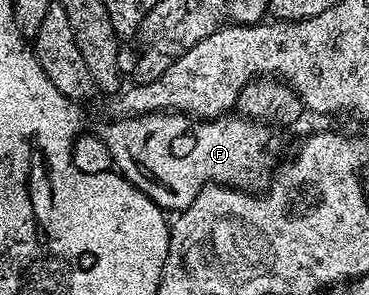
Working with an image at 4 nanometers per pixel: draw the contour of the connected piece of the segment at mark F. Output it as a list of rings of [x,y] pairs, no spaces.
[[[143,113],[140,117],[111,119],[101,129],[103,142],[109,147],[111,164],[131,185],[135,185],[146,197],[164,211],[182,211],[206,185],[229,185],[232,189],[263,191],[273,173],[267,144],[271,137],[268,126],[249,121],[238,115],[224,115],[214,119],[192,119],[185,113]]]

